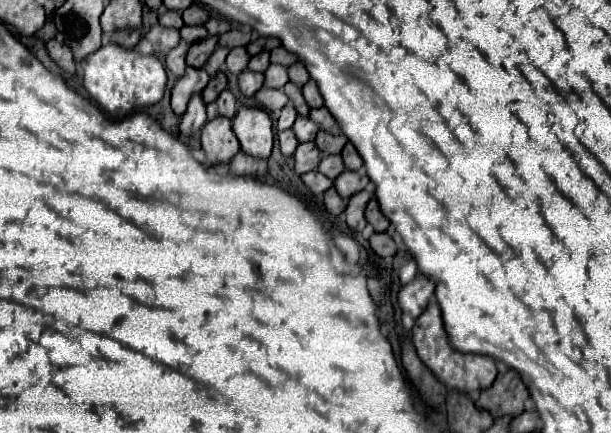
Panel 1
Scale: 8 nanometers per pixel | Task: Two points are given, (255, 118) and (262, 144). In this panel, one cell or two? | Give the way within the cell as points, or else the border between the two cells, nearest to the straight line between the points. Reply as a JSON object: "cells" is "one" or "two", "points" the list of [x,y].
{"cells":"one","points":[[259,130]]}

